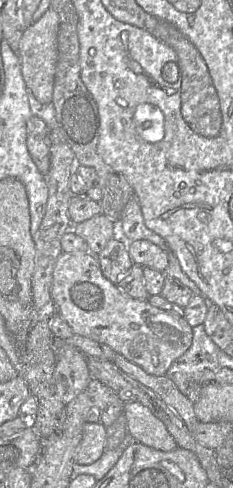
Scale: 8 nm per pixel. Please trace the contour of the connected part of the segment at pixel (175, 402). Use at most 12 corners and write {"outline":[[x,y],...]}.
{"outline":[[118,353],[113,363],[154,391],[187,428],[194,404],[167,375],[148,374]]}

